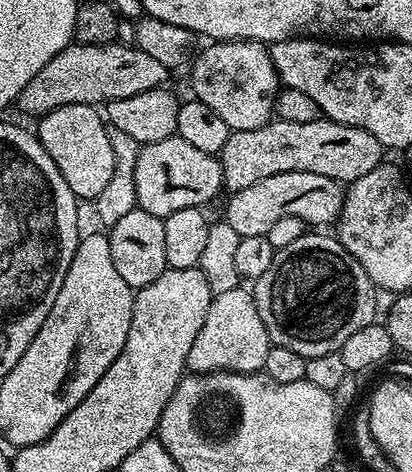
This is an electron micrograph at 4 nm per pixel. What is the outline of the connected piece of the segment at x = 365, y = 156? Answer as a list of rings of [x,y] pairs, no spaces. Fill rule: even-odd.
[[[272,119],[254,131],[232,131],[218,154],[224,189],[229,194],[258,183],[258,179],[270,179],[270,175],[286,171],[310,171],[310,175],[326,175],[326,179],[351,183],[369,174],[385,157],[384,146],[370,135],[370,131],[327,119],[318,119],[314,123],[286,123]]]

